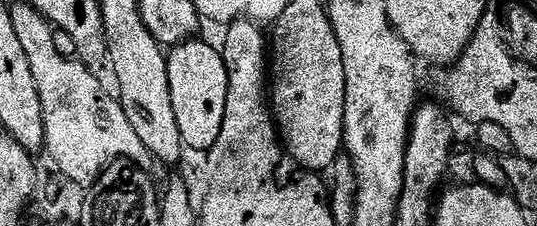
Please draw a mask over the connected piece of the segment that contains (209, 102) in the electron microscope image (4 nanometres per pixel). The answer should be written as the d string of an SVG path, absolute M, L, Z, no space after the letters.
M194 37L188 43L179 43L168 52L167 73L171 85L171 105L175 105L175 121L179 121L181 142L193 151L207 153L219 141L219 129L223 129L223 113L227 109L227 65L223 61L220 50L209 43L200 43L200 38Z

